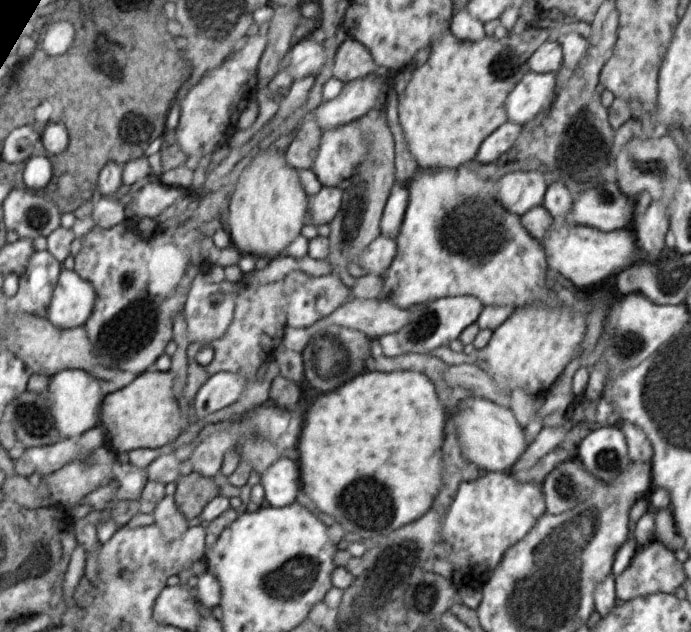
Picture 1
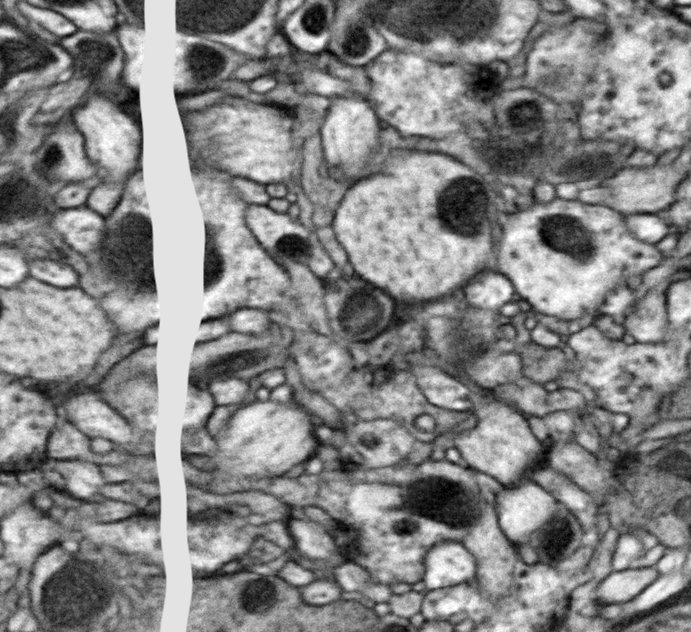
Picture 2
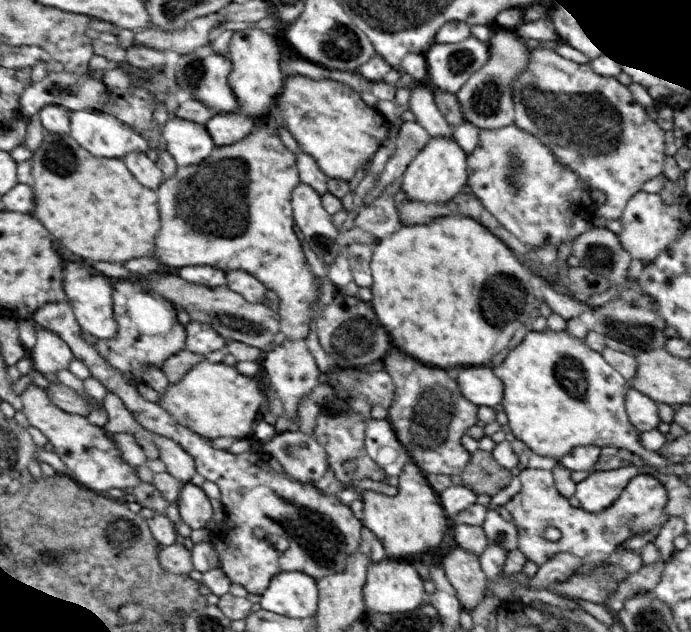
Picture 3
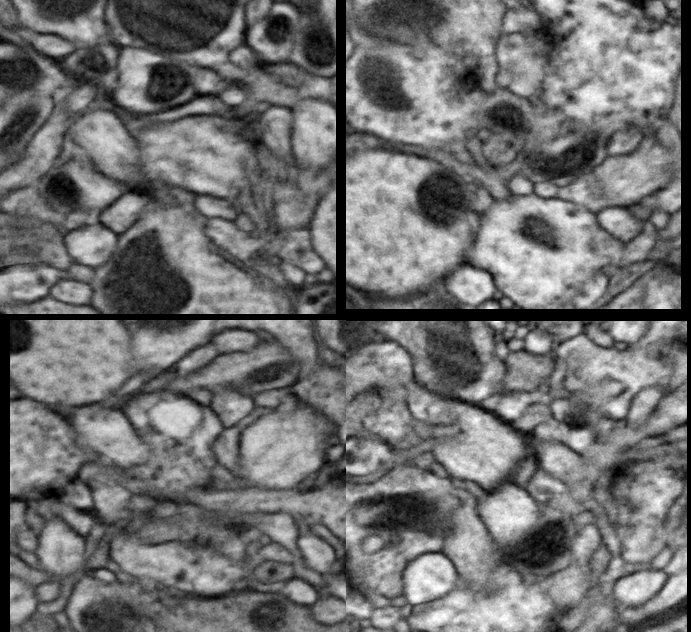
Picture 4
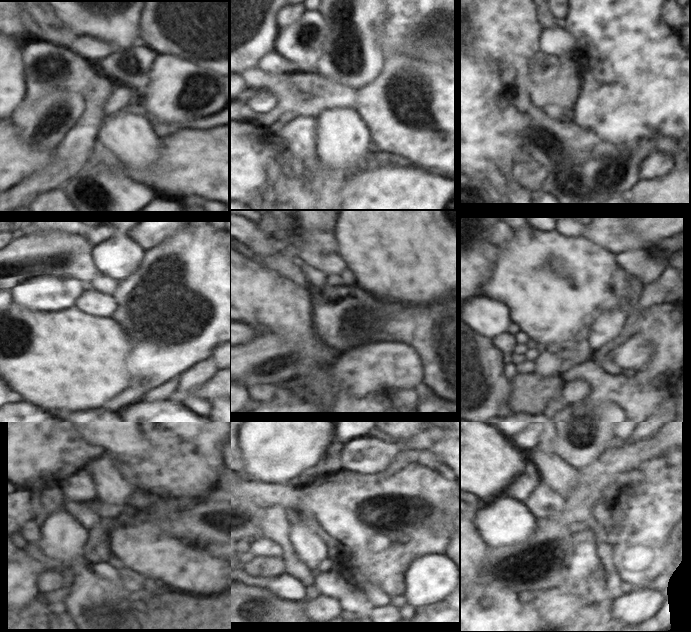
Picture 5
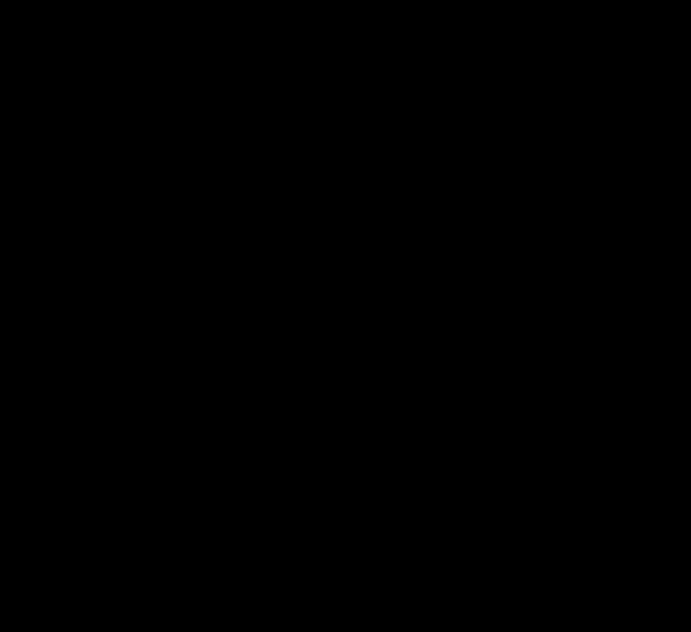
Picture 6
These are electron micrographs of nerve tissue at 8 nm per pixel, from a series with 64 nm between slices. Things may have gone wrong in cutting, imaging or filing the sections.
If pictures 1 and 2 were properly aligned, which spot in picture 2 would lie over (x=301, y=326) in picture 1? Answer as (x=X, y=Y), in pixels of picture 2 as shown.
(x=349, y=354)

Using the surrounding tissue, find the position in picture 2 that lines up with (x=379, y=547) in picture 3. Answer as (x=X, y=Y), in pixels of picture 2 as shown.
(x=490, y=478)

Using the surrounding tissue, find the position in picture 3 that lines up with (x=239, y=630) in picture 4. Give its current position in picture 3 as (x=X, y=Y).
(x=90, y=528)

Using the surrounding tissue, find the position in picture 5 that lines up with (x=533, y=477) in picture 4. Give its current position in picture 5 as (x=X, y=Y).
(x=535, y=493)

